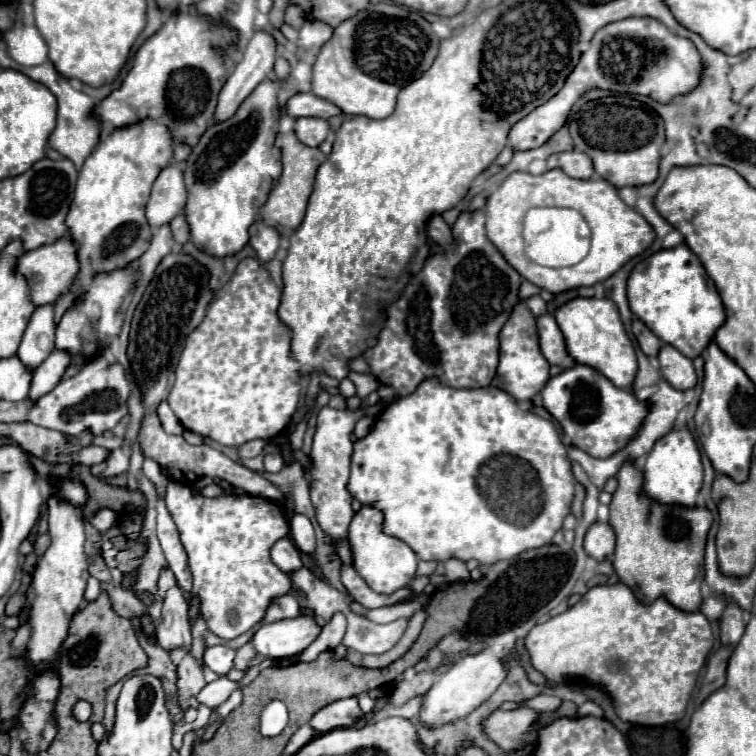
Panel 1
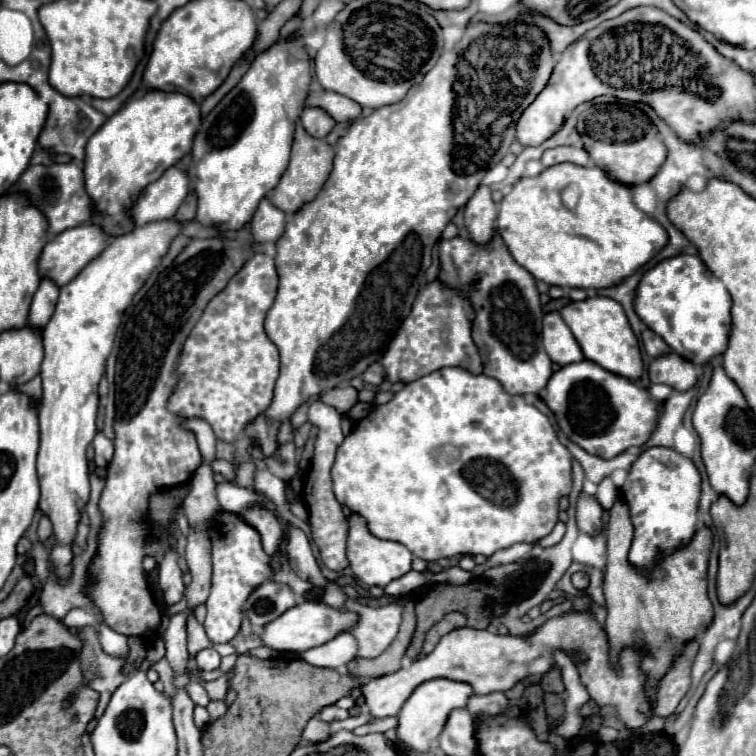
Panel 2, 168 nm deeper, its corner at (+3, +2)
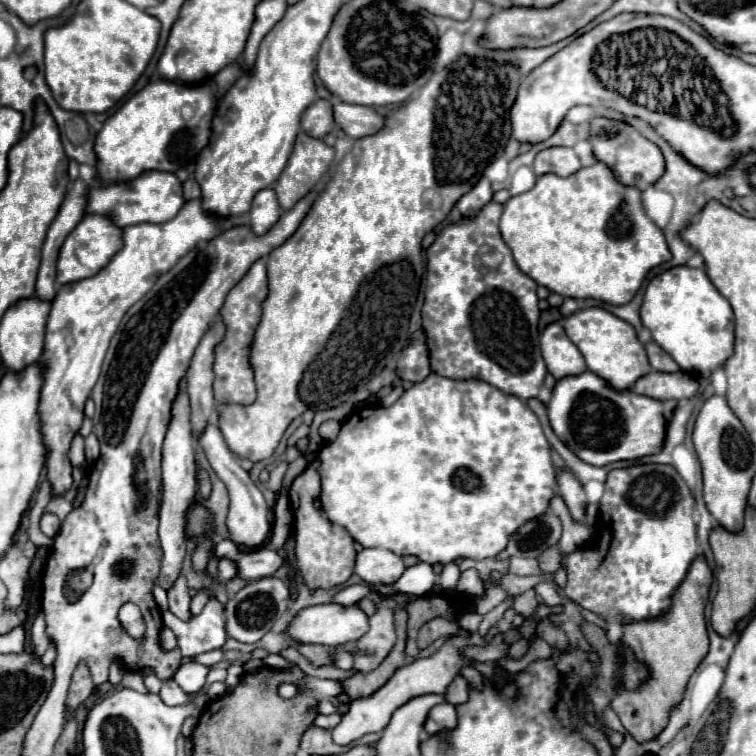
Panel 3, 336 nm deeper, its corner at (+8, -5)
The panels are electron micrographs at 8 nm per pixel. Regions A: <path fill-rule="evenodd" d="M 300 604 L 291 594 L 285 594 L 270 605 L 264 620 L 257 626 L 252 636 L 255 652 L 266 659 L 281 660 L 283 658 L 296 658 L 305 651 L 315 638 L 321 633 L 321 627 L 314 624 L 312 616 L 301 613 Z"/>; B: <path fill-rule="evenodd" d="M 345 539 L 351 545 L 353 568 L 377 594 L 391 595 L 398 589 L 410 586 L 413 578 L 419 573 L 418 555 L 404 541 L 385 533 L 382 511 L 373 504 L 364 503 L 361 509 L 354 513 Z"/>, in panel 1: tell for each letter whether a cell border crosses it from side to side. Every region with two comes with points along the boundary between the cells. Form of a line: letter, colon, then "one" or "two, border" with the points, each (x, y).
A: two, border (301, 615), (270, 622), (263, 621)
B: one

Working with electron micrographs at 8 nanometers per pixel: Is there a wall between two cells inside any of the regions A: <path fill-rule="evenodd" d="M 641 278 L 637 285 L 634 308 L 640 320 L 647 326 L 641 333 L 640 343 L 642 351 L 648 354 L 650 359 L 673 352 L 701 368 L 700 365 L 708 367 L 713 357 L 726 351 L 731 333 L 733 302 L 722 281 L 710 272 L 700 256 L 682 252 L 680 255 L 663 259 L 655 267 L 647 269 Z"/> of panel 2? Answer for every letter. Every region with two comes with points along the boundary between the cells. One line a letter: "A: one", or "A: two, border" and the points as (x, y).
A: two, border (647, 328), (649, 327), (653, 330), (671, 351)

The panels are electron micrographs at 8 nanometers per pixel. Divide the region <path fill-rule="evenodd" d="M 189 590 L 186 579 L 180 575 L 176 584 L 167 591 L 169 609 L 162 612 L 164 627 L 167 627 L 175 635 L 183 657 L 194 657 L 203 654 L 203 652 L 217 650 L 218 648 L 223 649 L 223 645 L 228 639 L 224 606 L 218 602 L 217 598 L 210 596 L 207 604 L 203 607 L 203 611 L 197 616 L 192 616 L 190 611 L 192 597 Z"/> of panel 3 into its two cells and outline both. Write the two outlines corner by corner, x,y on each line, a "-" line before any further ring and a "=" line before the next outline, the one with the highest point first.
183,575
179,576
176,584
167,591
169,609
177,618
187,622
192,618
190,603
192,597
189,592
188,584
=
210,596
203,611
187,622
180,620
170,610
162,612
162,623
175,635
183,657
194,657
203,652
223,649
228,639
224,606

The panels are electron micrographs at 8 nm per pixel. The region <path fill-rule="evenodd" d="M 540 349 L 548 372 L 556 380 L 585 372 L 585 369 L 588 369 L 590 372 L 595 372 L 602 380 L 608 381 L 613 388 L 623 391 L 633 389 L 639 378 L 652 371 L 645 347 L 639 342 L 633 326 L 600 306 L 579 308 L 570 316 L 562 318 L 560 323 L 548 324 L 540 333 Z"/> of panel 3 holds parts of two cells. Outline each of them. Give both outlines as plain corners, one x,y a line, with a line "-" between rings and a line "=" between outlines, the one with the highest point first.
579,308
570,316
562,318
560,324
581,352
586,369
595,372
602,380
608,381
613,388
623,391
633,389
635,382
652,371
643,343
639,342
636,332
625,320
614,316
605,308
=
552,322
543,329
540,349
548,372
556,380
585,372
585,359
560,323

